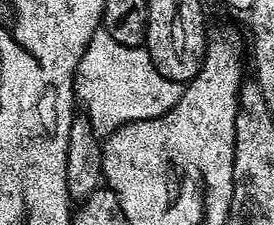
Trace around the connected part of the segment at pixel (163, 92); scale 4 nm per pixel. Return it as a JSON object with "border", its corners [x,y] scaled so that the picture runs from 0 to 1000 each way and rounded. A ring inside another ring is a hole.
{"border":[[[372,133],[325,169],[325,204],[310,204],[274,316],[274,422],[354,596],[401,596],[489,533],[595,516],[653,449],[668,396],[672,378],[580,324],[533,209],[442,204],[442,187],[412,187],[405,156]]]}

